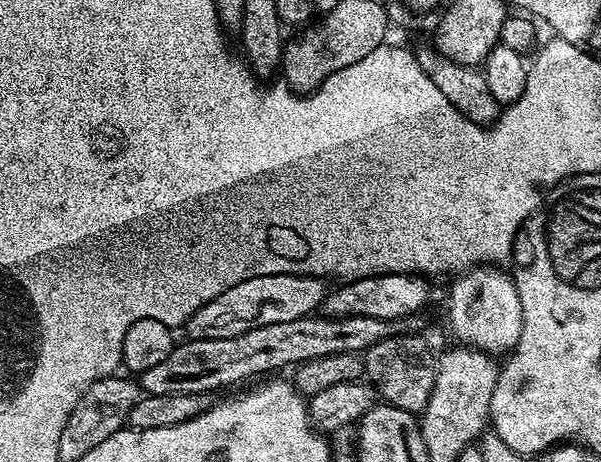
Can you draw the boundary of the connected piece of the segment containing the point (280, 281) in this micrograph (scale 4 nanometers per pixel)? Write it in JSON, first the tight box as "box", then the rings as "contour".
{"box":[184,274,328,338],"contour":[[[269,274],[256,276],[220,292],[208,304],[199,306],[184,323],[190,338],[227,338],[240,336],[252,328],[264,328],[264,324],[280,324],[284,320],[311,317],[326,298],[328,286],[323,279],[307,274]]]}

